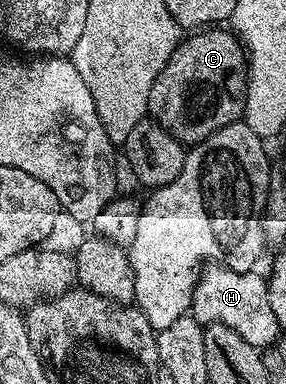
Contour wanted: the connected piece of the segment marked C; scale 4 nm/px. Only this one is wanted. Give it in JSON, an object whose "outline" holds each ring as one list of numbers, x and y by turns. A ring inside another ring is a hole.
{"outline":[[204,28,189,34,158,72,148,109,151,117,179,142,199,144,222,127,241,121,246,97,246,51,228,28]]}

